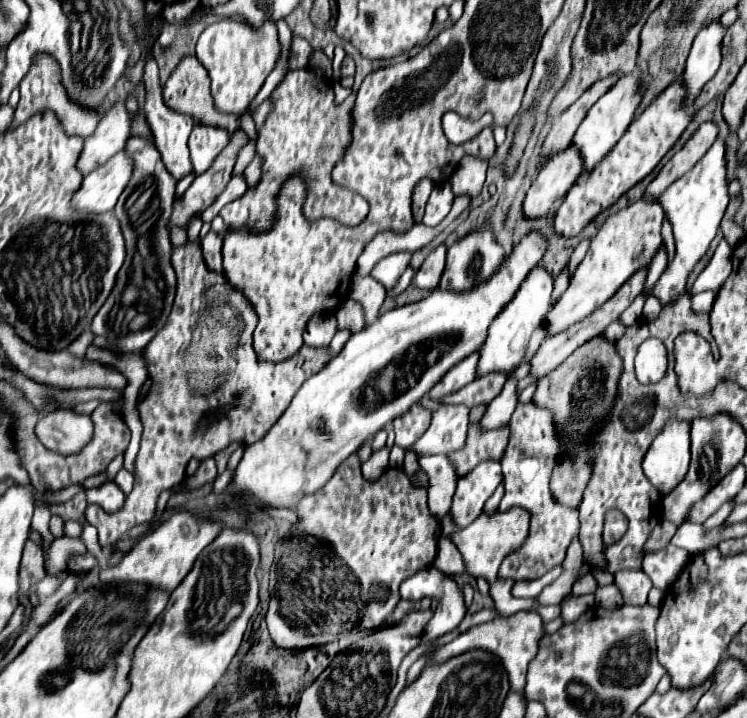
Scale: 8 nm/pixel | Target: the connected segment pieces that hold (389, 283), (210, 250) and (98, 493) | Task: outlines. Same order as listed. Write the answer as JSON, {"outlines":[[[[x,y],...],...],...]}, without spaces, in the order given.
{"outlines":[[[[406,251],[392,253],[374,265],[372,277],[378,279],[386,289],[392,289],[398,283],[404,269],[408,267],[408,263],[410,263],[410,253]]],[[[210,231],[204,239],[202,239],[202,253],[204,253],[204,261],[210,269],[222,273],[222,255],[220,255],[220,249],[222,249],[222,237],[214,231]]],[[[108,481],[96,489],[88,489],[86,499],[88,503],[100,505],[104,511],[118,511],[124,505],[126,495],[114,481]]]]}

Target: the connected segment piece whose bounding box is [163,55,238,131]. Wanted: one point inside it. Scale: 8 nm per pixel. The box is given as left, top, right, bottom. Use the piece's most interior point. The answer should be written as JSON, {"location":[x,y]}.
{"location":[187,89]}

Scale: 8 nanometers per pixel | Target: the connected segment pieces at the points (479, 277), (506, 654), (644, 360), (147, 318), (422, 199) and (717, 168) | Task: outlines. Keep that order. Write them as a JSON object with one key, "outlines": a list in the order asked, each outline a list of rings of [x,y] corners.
{"outlines":[[[[480,229],[480,231],[474,231],[474,233],[466,235],[464,239],[460,239],[458,243],[454,243],[448,249],[446,269],[444,269],[444,275],[442,275],[442,281],[440,281],[442,291],[450,289],[450,291],[456,291],[456,293],[466,293],[474,287],[478,287],[480,283],[486,283],[500,269],[504,257],[506,257],[506,253],[496,243],[490,229]]],[[[518,611],[510,617],[496,617],[488,623],[474,625],[468,631],[460,633],[454,641],[442,645],[432,655],[428,655],[426,657],[426,667],[428,665],[440,665],[440,663],[448,661],[450,657],[456,657],[456,655],[472,651],[472,649],[484,649],[484,651],[494,653],[496,657],[500,657],[500,661],[502,661],[504,669],[508,671],[508,677],[510,677],[510,691],[518,693],[518,691],[524,691],[528,663],[536,655],[536,647],[538,647],[540,637],[542,637],[542,619],[540,619],[540,615],[536,611]]],[[[644,341],[636,355],[636,377],[642,383],[656,383],[666,373],[666,347],[662,341]]],[[[140,137],[128,139],[124,151],[132,157],[134,169],[128,187],[122,191],[114,215],[120,221],[126,239],[126,261],[116,279],[112,295],[92,321],[92,331],[98,337],[108,339],[120,351],[142,351],[152,337],[164,327],[174,293],[176,275],[170,265],[170,239],[168,239],[168,215],[172,213],[172,197],[176,191],[176,179],[168,173],[156,147]]],[[[422,179],[418,181],[418,185],[414,187],[414,193],[412,193],[412,211],[414,211],[414,219],[416,223],[422,221],[424,217],[424,207],[426,207],[426,201],[430,197],[430,191],[432,191],[432,181],[430,179]]],[[[716,139],[714,145],[708,149],[708,153],[694,165],[694,169],[688,171],[686,175],[682,175],[678,181],[674,181],[664,191],[664,195],[658,199],[660,205],[664,207],[666,215],[670,217],[670,223],[674,229],[674,239],[676,239],[676,253],[674,253],[674,259],[664,269],[664,273],[660,275],[660,279],[654,283],[654,287],[650,291],[642,291],[632,301],[632,305],[620,315],[624,325],[632,325],[642,317],[642,307],[650,295],[656,297],[662,305],[672,305],[678,297],[682,297],[686,293],[688,275],[694,269],[694,265],[700,261],[700,257],[708,251],[708,247],[718,231],[718,225],[724,217],[728,199],[730,199],[724,165],[726,165],[724,143],[722,143],[722,139]]]]}

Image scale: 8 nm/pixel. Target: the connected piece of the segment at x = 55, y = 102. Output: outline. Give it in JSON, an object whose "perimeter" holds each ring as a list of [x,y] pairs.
{"perimeter":[[[40,53],[40,55],[34,55],[30,69],[20,83],[20,103],[16,107],[14,123],[10,125],[10,129],[16,127],[16,123],[24,123],[24,119],[32,117],[36,111],[44,111],[44,109],[56,111],[56,115],[60,115],[60,121],[64,123],[64,129],[68,131],[68,135],[80,135],[80,137],[92,135],[92,131],[98,127],[98,123],[102,121],[102,117],[106,113],[102,107],[90,109],[90,107],[84,107],[78,101],[74,101],[62,83],[60,63],[56,63],[56,59],[52,59],[46,53]]]}

